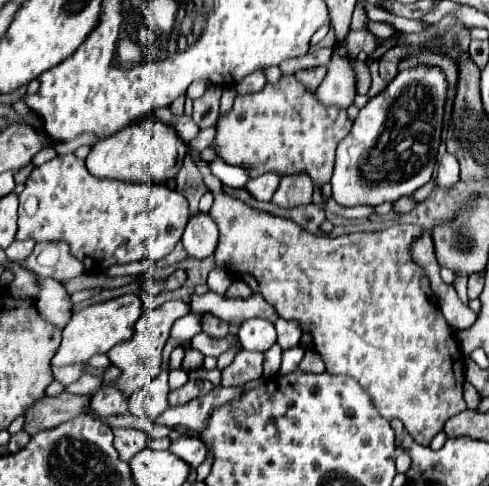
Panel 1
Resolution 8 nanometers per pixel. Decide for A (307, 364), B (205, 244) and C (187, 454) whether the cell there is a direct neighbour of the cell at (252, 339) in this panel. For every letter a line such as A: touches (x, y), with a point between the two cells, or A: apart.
A: apart
B: apart
C: apart

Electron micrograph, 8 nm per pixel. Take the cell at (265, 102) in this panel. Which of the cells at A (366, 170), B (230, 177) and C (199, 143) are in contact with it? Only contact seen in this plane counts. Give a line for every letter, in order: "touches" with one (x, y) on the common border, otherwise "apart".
A: touches (335, 151)
B: touches (234, 165)
C: touches (213, 136)

